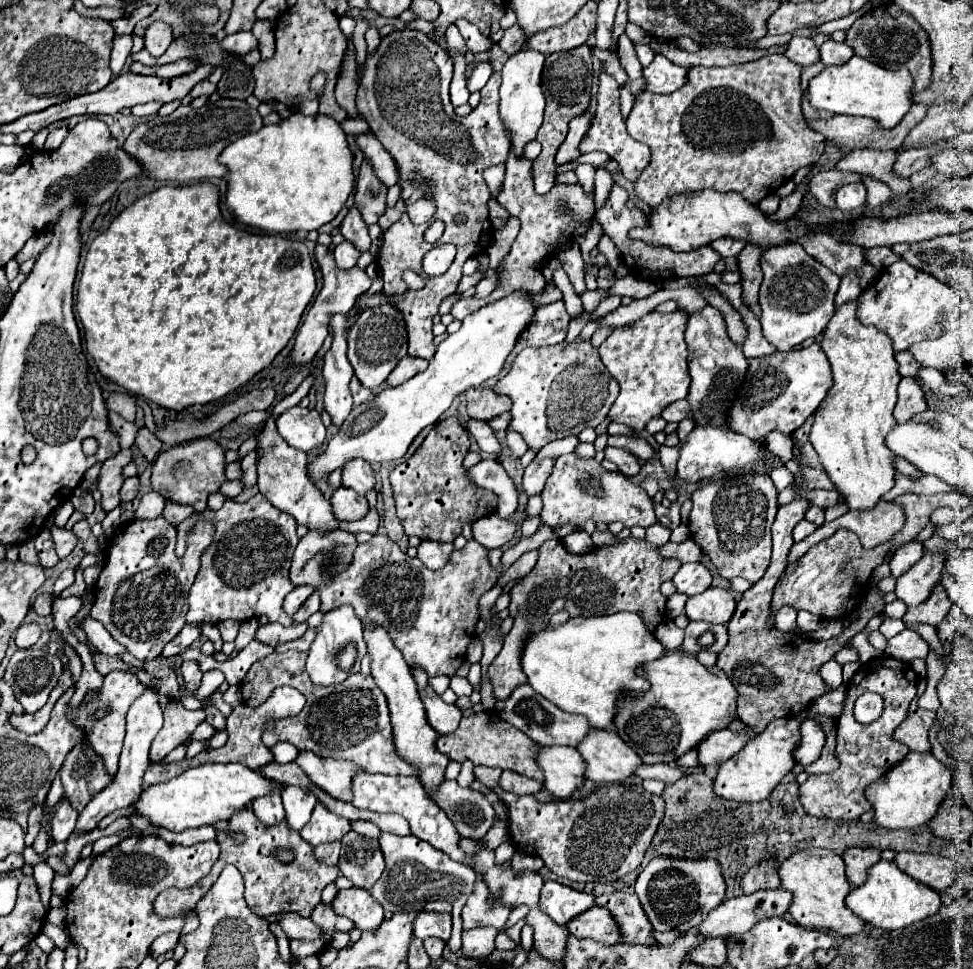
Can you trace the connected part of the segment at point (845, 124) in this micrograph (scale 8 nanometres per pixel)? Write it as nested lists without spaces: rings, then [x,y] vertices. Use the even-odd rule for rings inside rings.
[[[916,103],[910,113],[902,119],[902,123],[898,127],[894,127],[892,131],[884,131],[884,129],[878,129],[874,125],[874,119],[866,119],[866,117],[846,117],[846,115],[834,115],[830,119],[816,119],[816,121],[806,121],[814,131],[822,133],[826,137],[826,141],[834,143],[844,155],[852,153],[852,151],[858,151],[862,147],[874,147],[874,149],[880,149],[880,151],[886,151],[886,149],[896,149],[902,145],[904,137],[908,135],[908,131],[926,115],[926,109],[928,105],[922,105],[922,103]]]

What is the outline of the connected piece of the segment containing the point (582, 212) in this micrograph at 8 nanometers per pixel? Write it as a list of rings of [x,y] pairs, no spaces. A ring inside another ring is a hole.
[[[510,151],[510,159],[506,161],[506,179],[504,179],[504,191],[496,197],[498,203],[510,213],[522,219],[522,229],[512,245],[512,251],[502,263],[502,271],[498,273],[498,289],[488,297],[477,299],[473,297],[459,299],[451,308],[450,313],[455,319],[463,320],[467,315],[477,311],[481,307],[502,299],[508,293],[526,289],[526,291],[542,291],[544,289],[544,277],[540,273],[540,263],[556,253],[556,243],[566,237],[572,237],[572,229],[588,219],[594,217],[594,199],[582,191],[582,185],[554,185],[550,193],[538,195],[534,191],[531,174],[532,161],[514,157]],[[564,199],[570,205],[570,215],[560,215],[558,213],[558,201]],[[574,215],[574,221],[572,221]],[[493,299],[496,299],[493,301]]]

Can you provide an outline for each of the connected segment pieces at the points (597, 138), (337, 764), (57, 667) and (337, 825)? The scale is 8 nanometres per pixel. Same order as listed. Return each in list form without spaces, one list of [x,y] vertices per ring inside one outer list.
[[[604,65],[600,67],[600,87],[598,87],[598,107],[596,107],[596,113],[594,113],[594,119],[592,119],[592,125],[588,129],[588,133],[584,135],[582,143],[580,143],[580,153],[590,153],[590,151],[604,151],[608,153],[614,161],[620,163],[622,167],[622,175],[628,179],[628,181],[634,181],[650,163],[650,149],[644,145],[644,143],[638,143],[634,141],[628,131],[626,131],[626,123],[620,115],[620,85],[616,83],[616,79],[612,75],[608,75],[604,71]]]
[[[302,751],[296,759],[296,763],[304,769],[304,773],[310,777],[310,781],[326,791],[330,797],[340,801],[352,801],[352,779],[354,775],[362,773],[362,769],[356,763],[350,761],[338,761],[338,759],[324,759],[312,751]]]
[[[18,649],[10,657],[4,679],[14,689],[24,711],[34,713],[48,701],[60,673],[62,661],[58,655],[50,655],[42,649]]]
[[[318,801],[310,821],[306,823],[306,827],[302,827],[300,837],[312,847],[316,847],[320,843],[340,841],[348,831],[350,831],[350,821],[332,813],[324,803]]]

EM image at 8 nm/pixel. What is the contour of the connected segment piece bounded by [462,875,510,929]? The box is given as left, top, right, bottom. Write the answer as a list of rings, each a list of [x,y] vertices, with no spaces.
[[[478,875],[476,881],[476,891],[470,893],[470,899],[466,901],[466,907],[462,909],[462,919],[464,919],[464,929],[474,929],[476,925],[488,925],[488,927],[496,927],[502,929],[510,909],[508,907],[498,907],[498,905],[486,905],[486,897],[488,897],[488,887],[486,883],[482,883],[482,875]]]

